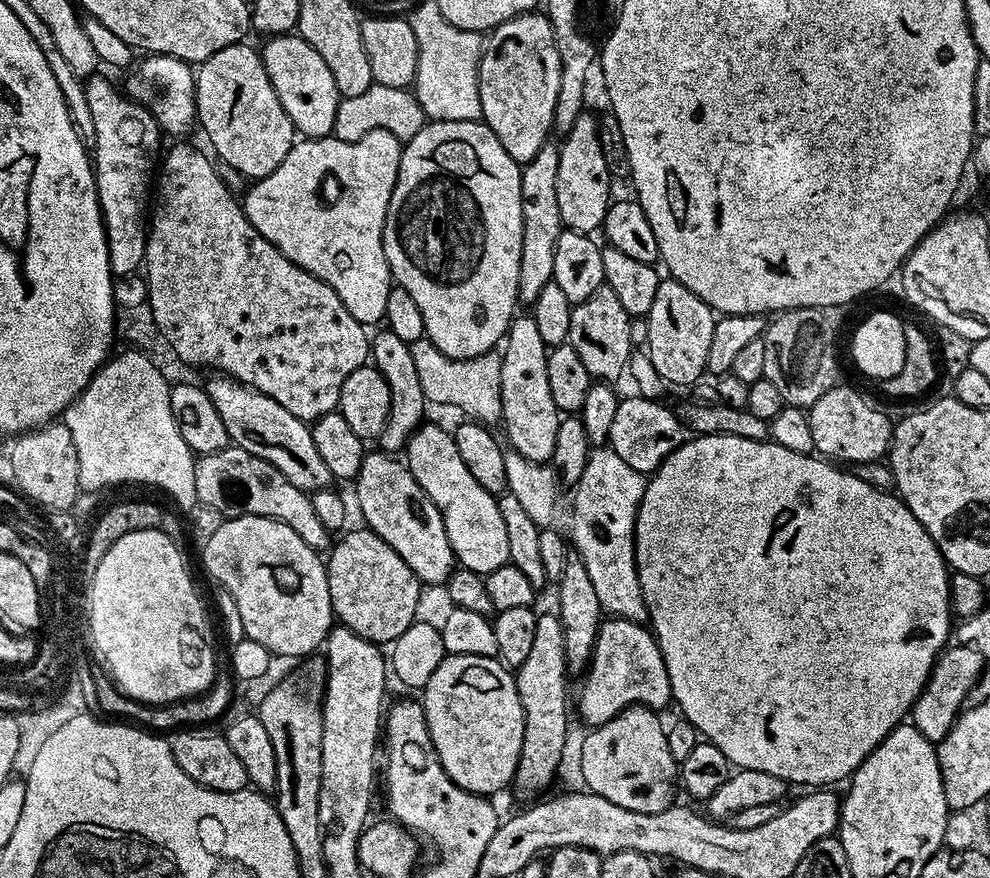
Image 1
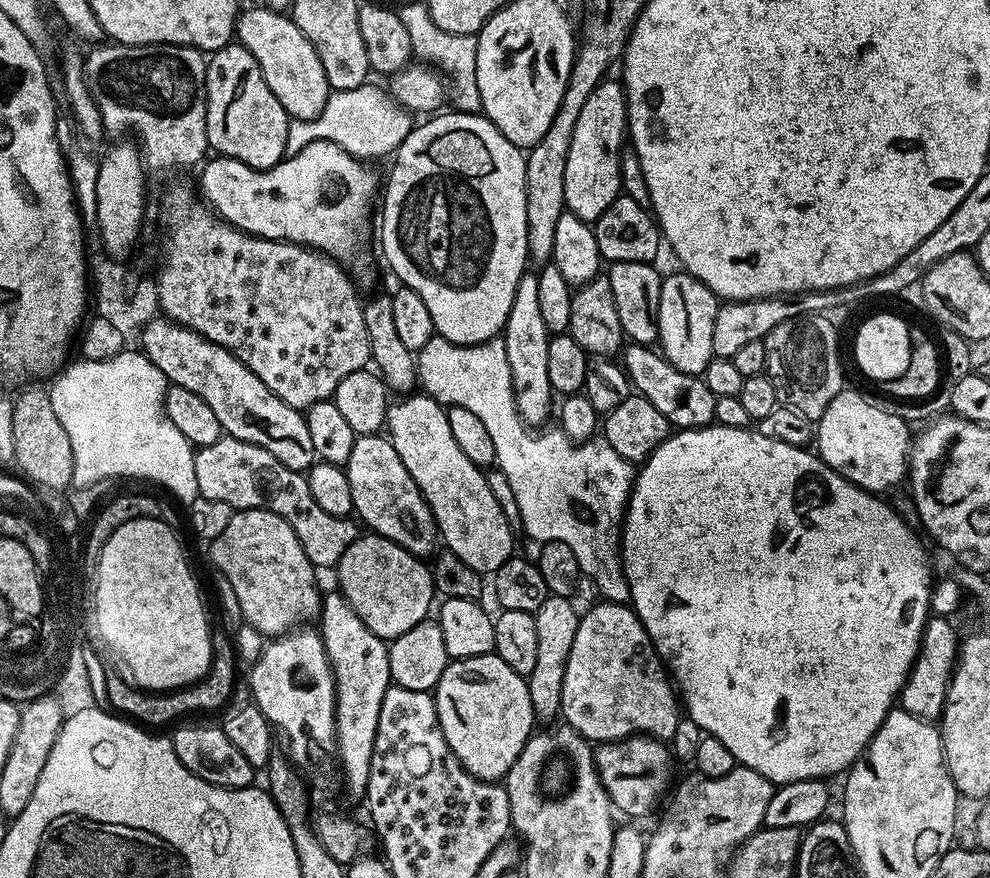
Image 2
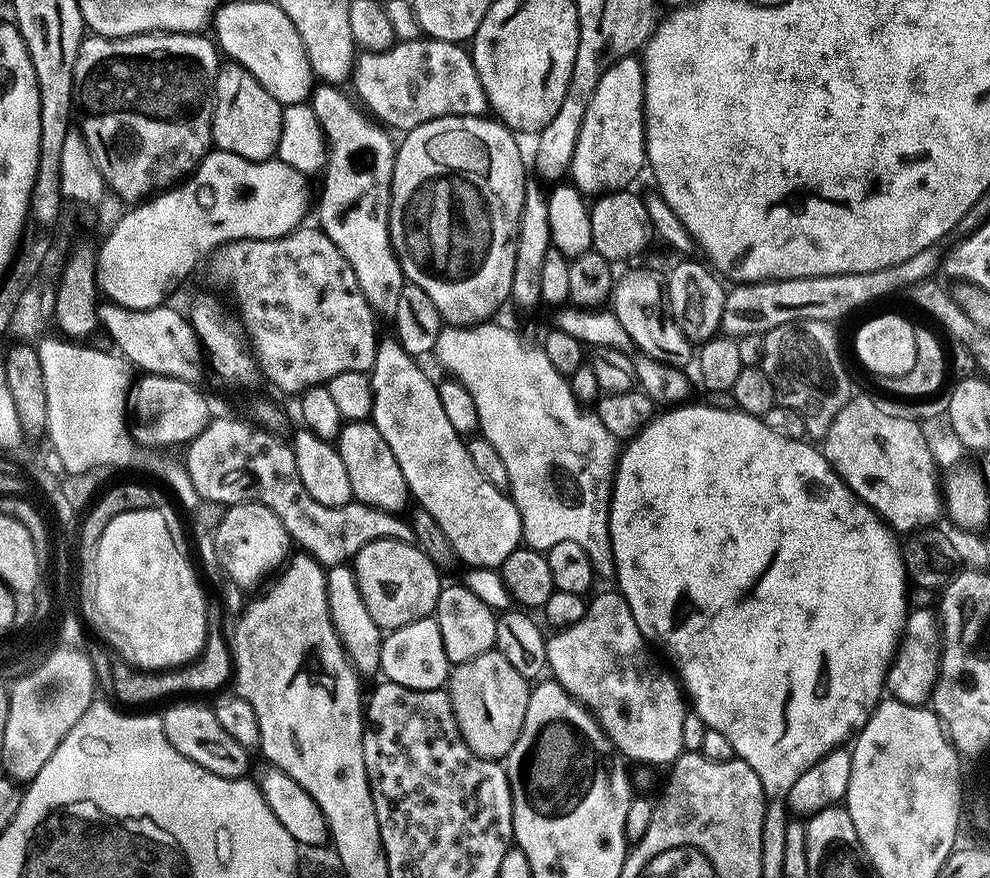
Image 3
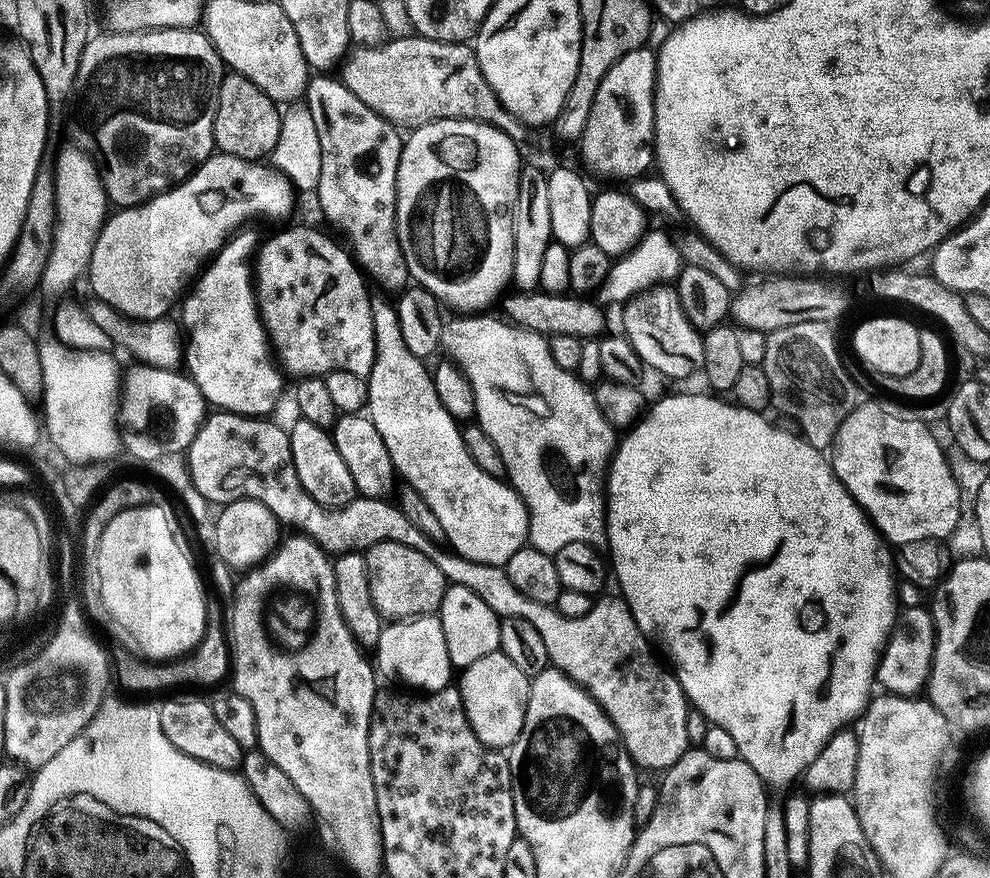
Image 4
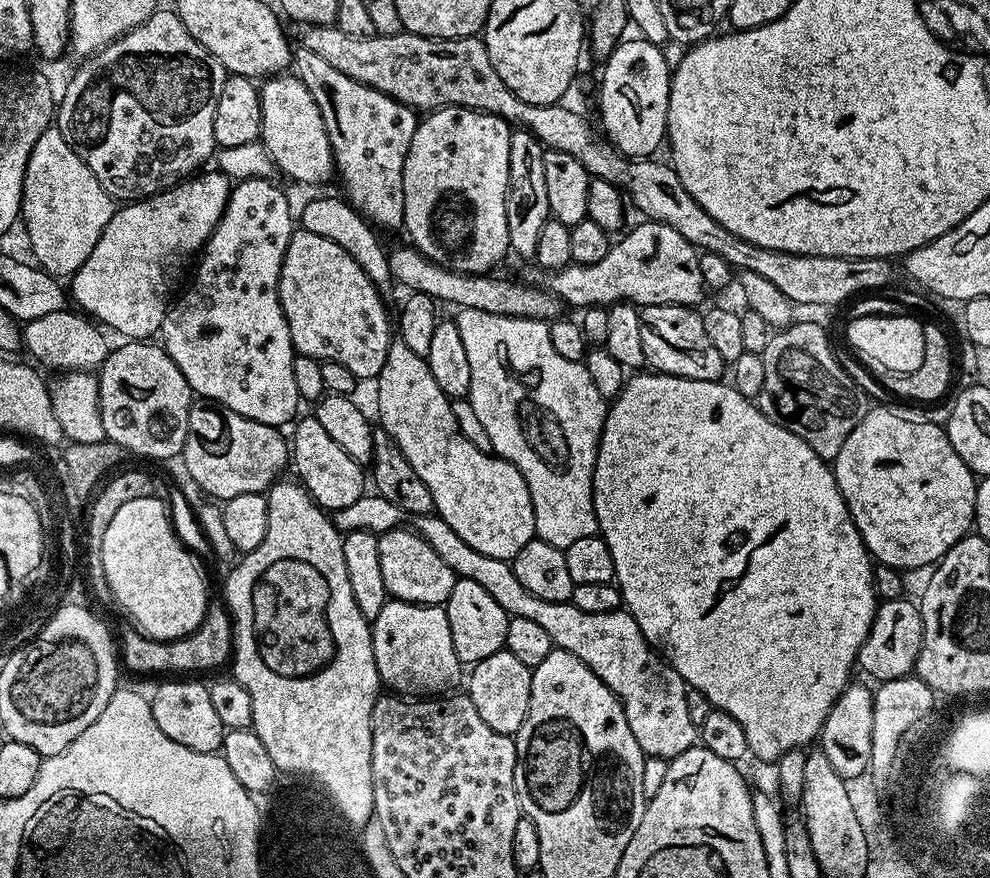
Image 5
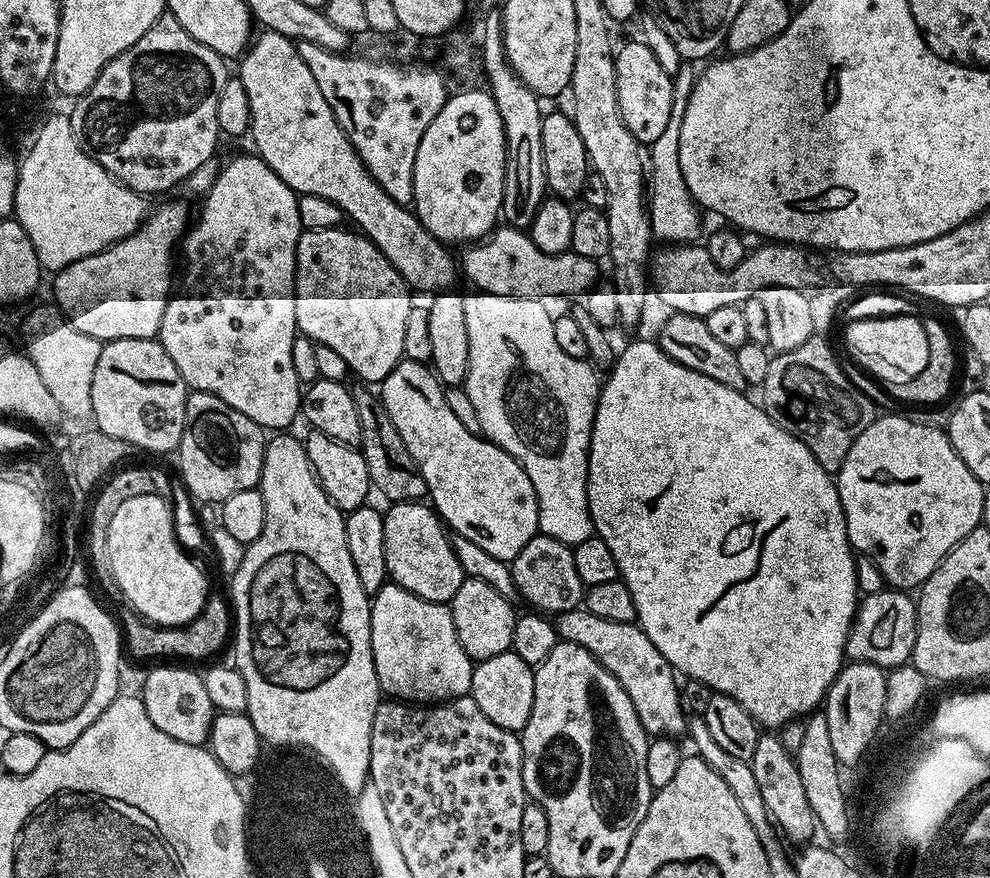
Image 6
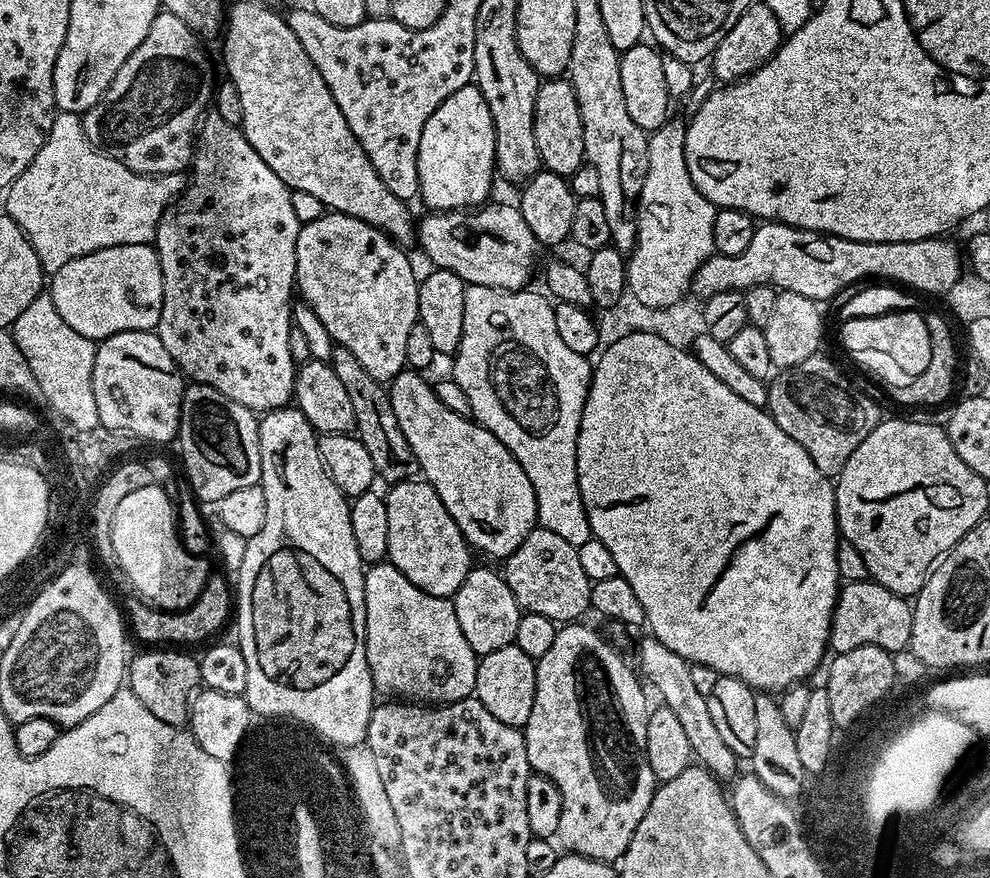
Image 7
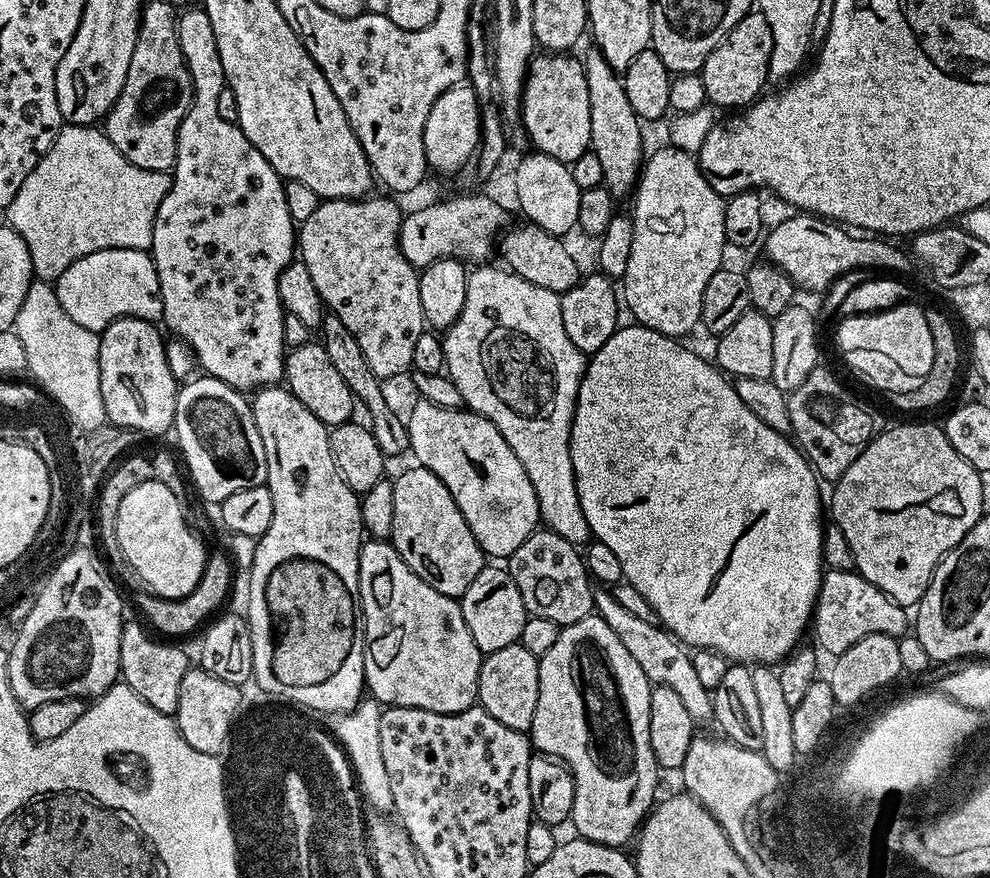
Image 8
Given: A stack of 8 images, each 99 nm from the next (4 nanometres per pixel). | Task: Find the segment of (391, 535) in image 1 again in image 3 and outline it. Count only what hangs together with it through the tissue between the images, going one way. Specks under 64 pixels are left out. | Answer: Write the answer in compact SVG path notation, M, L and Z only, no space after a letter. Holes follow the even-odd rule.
M353 420L345 423L340 429L338 447L342 462L346 462L346 474L350 474L350 490L359 503L368 504L382 512L403 513L403 508L410 504L410 493L406 478L402 478L402 466L398 466L398 458L394 458L394 450L386 446L386 438L376 429L376 425L368 420Z

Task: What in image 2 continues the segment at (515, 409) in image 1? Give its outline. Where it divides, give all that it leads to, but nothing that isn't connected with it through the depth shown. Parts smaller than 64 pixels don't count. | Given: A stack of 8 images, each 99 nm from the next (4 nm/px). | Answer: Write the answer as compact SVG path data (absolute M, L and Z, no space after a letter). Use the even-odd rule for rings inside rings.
M532 270L525 271L514 290L514 306L510 306L508 321L502 333L506 346L506 358L510 366L512 393L516 399L516 409L529 426L540 426L548 415L554 412L554 393L550 386L550 373L546 366L546 350L550 333L546 322L542 322L538 303L538 275Z

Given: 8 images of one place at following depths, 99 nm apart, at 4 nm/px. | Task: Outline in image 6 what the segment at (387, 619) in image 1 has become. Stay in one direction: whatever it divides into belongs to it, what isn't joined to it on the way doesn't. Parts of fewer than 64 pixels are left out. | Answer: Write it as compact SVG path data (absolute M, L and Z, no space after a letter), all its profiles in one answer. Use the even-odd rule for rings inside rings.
M401 500L389 508L392 509L384 512L388 580L423 600L448 604L454 594L458 594L458 586L462 586L466 577L452 549L449 529L439 512L431 503L415 500Z

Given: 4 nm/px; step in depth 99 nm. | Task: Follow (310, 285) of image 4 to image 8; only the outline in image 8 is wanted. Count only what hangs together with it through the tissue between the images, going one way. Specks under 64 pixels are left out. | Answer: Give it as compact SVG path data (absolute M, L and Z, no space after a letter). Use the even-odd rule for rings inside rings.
M369 194L358 200L324 200L321 202L318 210L314 210L314 214L310 214L310 218L306 218L306 222L299 225L298 256L299 259L304 261L306 270L310 270L310 279L314 281L314 287L318 289L318 294L322 298L325 309L331 315L339 318L342 326L346 326L346 330L350 330L350 334L354 334L354 338L358 338L358 346L362 346L362 354L366 358L366 362L370 362L370 370L374 370L376 376L387 378L387 376L400 376L404 371L409 371L412 368L414 345L418 343L420 335L426 331L426 325L424 323L424 315L422 314L422 298L418 298L420 272L413 264L406 262L406 258L400 249L400 221L402 219L402 211L400 212L399 206L392 201L395 199L391 195L376 195Z

